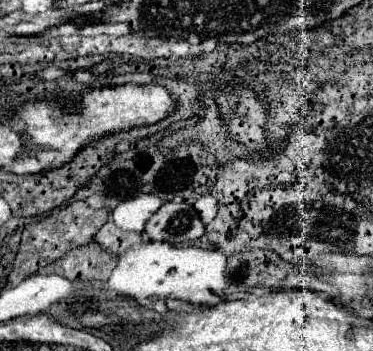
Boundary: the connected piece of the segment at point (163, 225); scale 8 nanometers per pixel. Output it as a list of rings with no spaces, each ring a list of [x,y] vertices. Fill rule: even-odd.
[[[166,202],[146,222],[146,234],[150,240],[162,240],[170,244],[186,244],[198,240],[204,234],[204,222],[194,206],[188,202]]]

